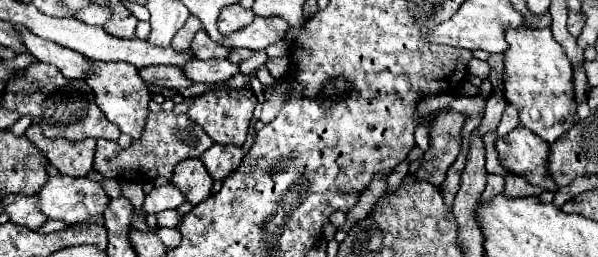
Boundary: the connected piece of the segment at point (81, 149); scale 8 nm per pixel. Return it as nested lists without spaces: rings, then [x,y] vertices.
[[[37,124],[27,128],[27,138],[49,158],[49,162],[65,176],[81,178],[93,170],[95,140],[65,140],[65,138],[45,138]]]

